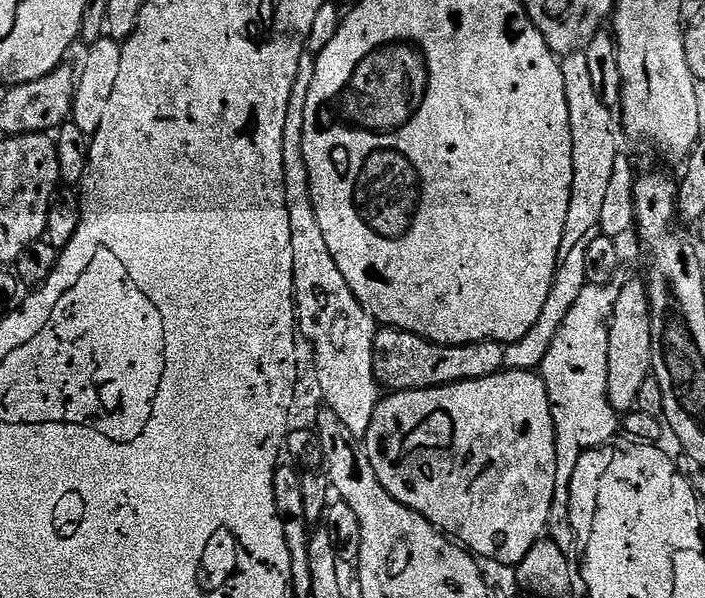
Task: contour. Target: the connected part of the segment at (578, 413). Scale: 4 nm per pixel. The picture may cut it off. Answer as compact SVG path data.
M588 282L556 337L546 351L545 360L539 366L540 377L546 382L546 394L550 394L550 406L554 414L558 471L555 479L554 503L548 519L548 538L565 553L577 547L577 536L569 517L571 475L578 458L592 448L609 443L618 432L618 413L608 401L606 378L608 377L608 326L614 314L614 302L618 302L621 290L616 282Z

